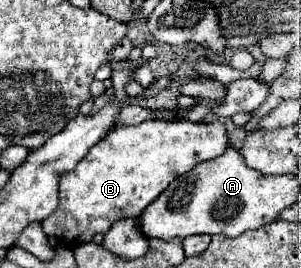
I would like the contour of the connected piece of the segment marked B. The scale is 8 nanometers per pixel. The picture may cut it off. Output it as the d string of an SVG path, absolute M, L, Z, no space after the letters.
M146 120L136 126L116 126L90 148L74 170L60 176L60 204L42 222L42 228L48 236L64 242L90 242L94 234L106 234L114 220L140 216L176 176L188 172L202 160L220 156L226 144L226 128L222 122Z

